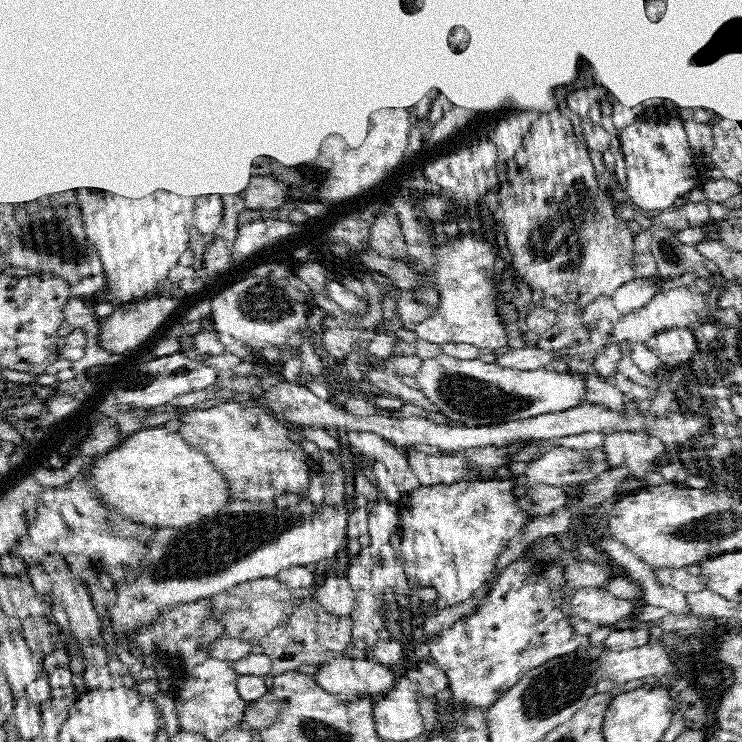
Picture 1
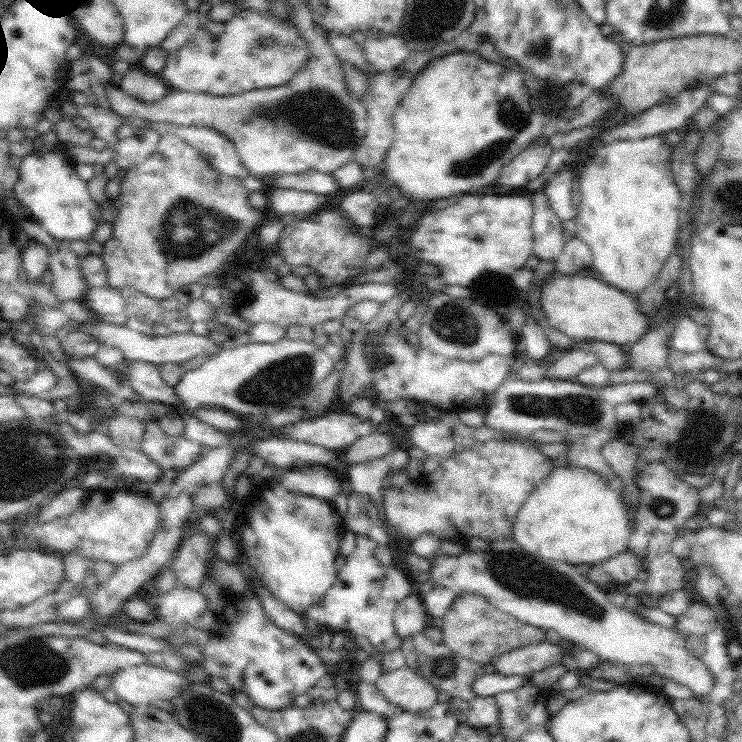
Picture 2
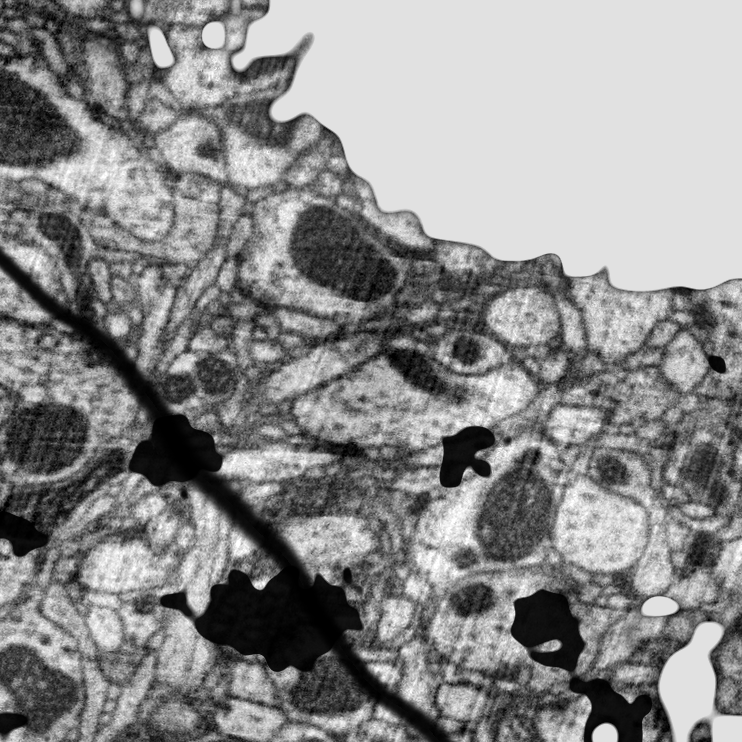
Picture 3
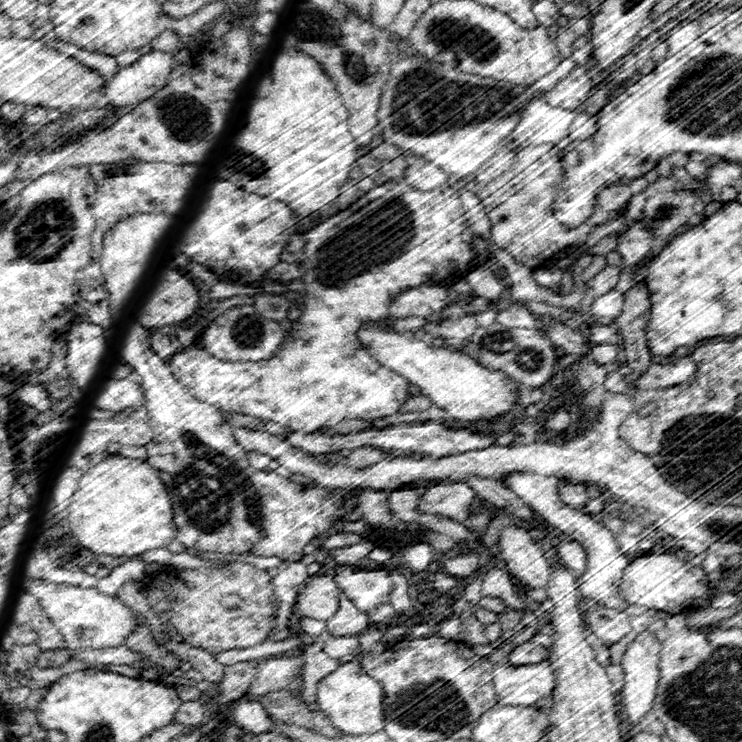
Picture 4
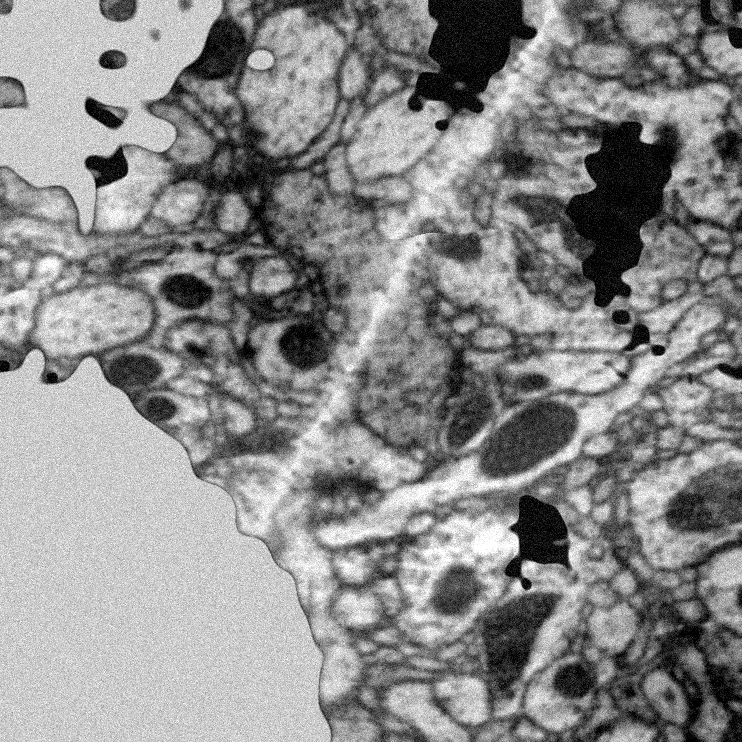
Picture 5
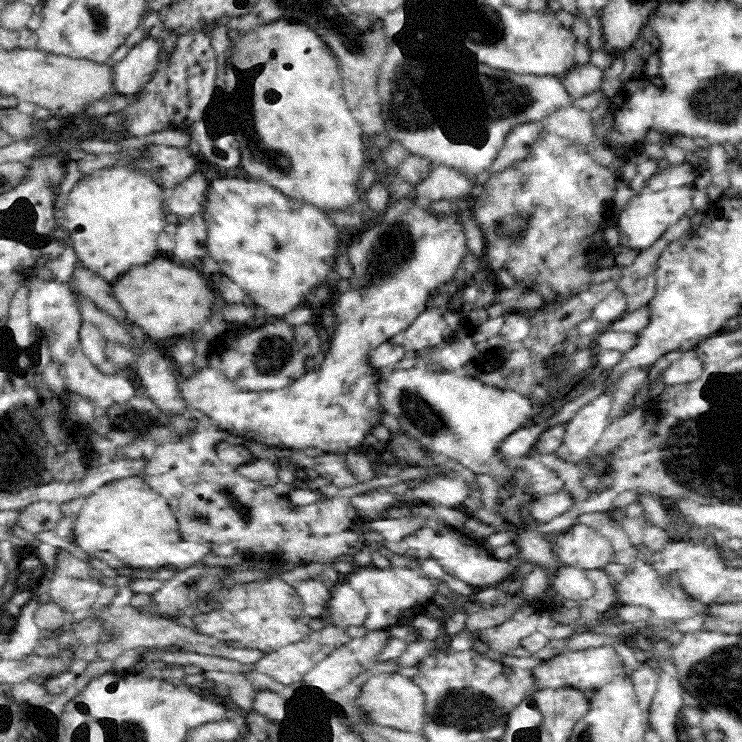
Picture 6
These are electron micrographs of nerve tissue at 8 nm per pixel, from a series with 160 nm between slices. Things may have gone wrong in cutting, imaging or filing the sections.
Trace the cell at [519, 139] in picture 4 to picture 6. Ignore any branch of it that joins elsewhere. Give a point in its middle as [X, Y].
[575, 125]

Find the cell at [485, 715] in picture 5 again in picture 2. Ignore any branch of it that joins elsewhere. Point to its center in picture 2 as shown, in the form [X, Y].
[366, 737]

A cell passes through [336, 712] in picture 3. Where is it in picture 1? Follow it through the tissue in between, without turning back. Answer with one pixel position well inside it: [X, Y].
[466, 724]

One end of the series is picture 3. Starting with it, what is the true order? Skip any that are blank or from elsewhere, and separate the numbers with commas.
3, 4, 6, 2, 1, 5

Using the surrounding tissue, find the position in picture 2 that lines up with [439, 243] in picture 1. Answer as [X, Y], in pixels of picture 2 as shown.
[305, 235]

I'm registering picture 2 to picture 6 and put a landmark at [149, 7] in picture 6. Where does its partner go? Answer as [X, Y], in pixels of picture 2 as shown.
[602, 5]

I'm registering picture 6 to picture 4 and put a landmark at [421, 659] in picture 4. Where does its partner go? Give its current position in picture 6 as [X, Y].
[446, 662]

